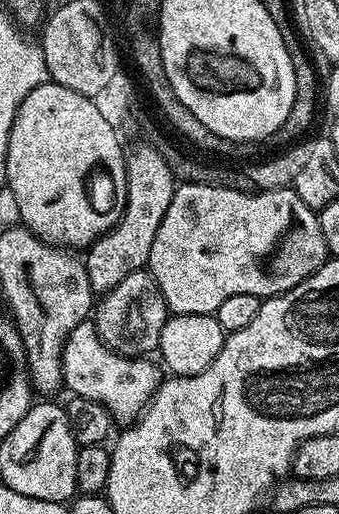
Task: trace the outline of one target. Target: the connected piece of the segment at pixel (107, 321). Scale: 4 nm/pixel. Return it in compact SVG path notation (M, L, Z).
M143 269L136 273L128 273L128 277L124 277L124 281L116 285L116 289L112 289L97 300L96 314L92 322L98 330L98 336L117 355L146 357L157 352L160 329L164 329L167 318L164 293L160 293L149 270Z

